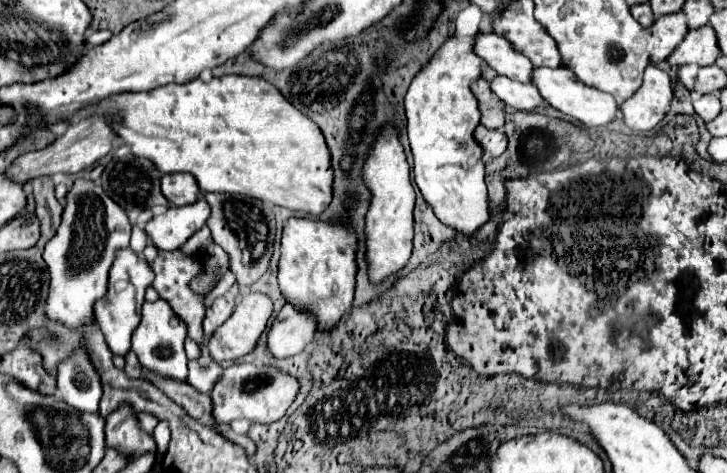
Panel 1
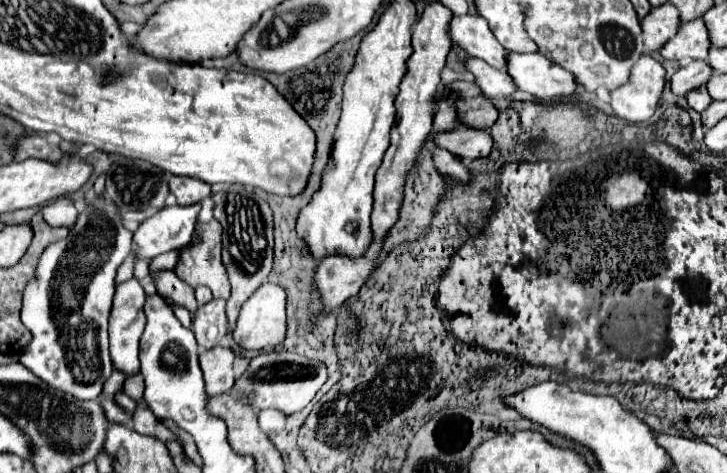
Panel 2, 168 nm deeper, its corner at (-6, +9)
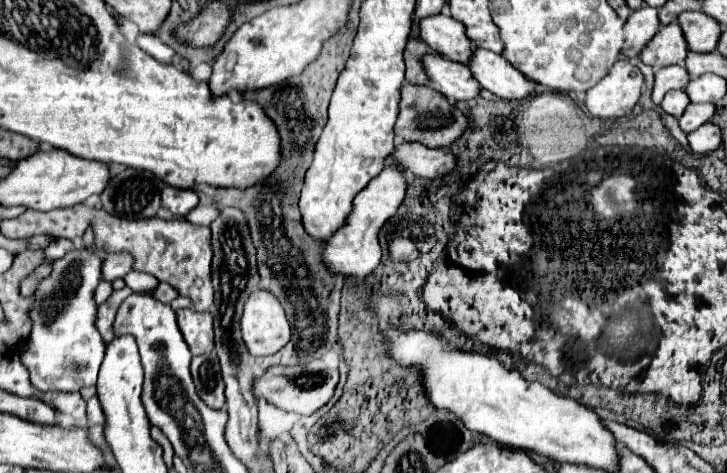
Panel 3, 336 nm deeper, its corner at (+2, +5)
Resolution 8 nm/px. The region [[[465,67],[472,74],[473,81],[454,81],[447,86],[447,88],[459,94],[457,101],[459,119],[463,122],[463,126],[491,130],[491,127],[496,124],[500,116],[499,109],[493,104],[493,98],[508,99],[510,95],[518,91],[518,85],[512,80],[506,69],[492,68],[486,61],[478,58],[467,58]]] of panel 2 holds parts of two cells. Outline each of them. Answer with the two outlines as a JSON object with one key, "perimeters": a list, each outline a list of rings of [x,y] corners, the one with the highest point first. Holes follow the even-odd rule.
{"perimeters":[[[[467,58],[465,67],[472,74],[473,81],[490,100],[493,98],[508,99],[510,95],[518,91],[518,85],[506,69],[492,68],[486,61],[478,58]]],[[[454,81],[447,88],[459,94],[457,113],[463,126],[491,130],[499,120],[499,109],[474,81]]]]}

